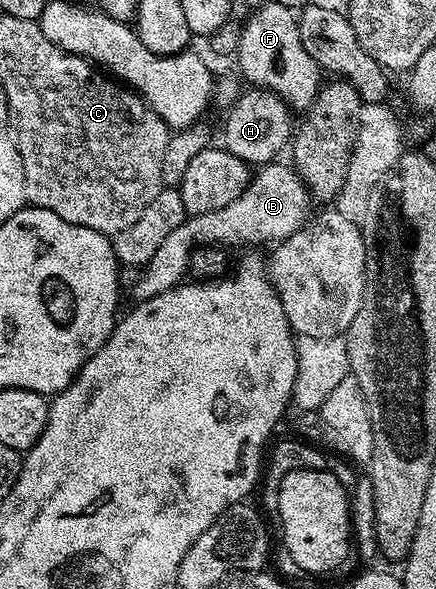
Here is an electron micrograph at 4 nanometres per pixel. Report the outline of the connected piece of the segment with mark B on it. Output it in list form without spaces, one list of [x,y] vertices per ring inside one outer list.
[[[269,163],[255,170],[248,182],[246,191],[230,203],[230,207],[218,207],[218,211],[206,211],[206,215],[185,216],[184,222],[162,242],[162,247],[150,255],[146,268],[140,278],[132,285],[132,301],[139,303],[146,299],[154,299],[154,295],[162,295],[162,291],[170,291],[185,280],[188,273],[188,260],[192,252],[200,245],[248,245],[244,247],[260,247],[263,241],[279,243],[288,236],[303,228],[309,220],[308,205],[310,194],[308,187],[295,169],[287,164]]]

